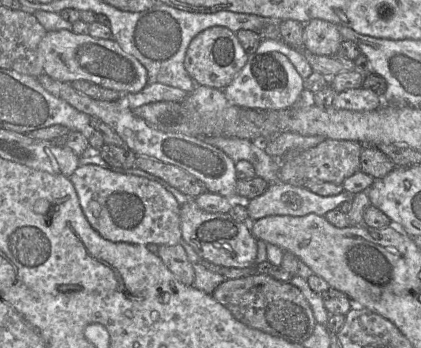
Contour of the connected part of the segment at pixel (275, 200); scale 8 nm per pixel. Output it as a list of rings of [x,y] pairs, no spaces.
[[[283,182],[269,184],[266,191],[250,200],[248,218],[253,221],[267,216],[305,216],[311,213],[324,216],[343,202],[352,200],[355,194],[344,190],[332,196],[320,196],[303,186]]]

